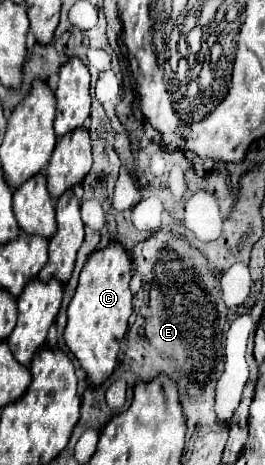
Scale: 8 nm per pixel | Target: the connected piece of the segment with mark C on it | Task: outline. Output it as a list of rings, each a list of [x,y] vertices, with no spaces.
[[[110,241],[104,249],[96,249],[88,255],[76,293],[68,305],[68,325],[64,339],[92,385],[100,385],[114,371],[120,343],[132,315],[132,291],[128,287],[130,277],[132,261],[128,251],[122,243]]]

